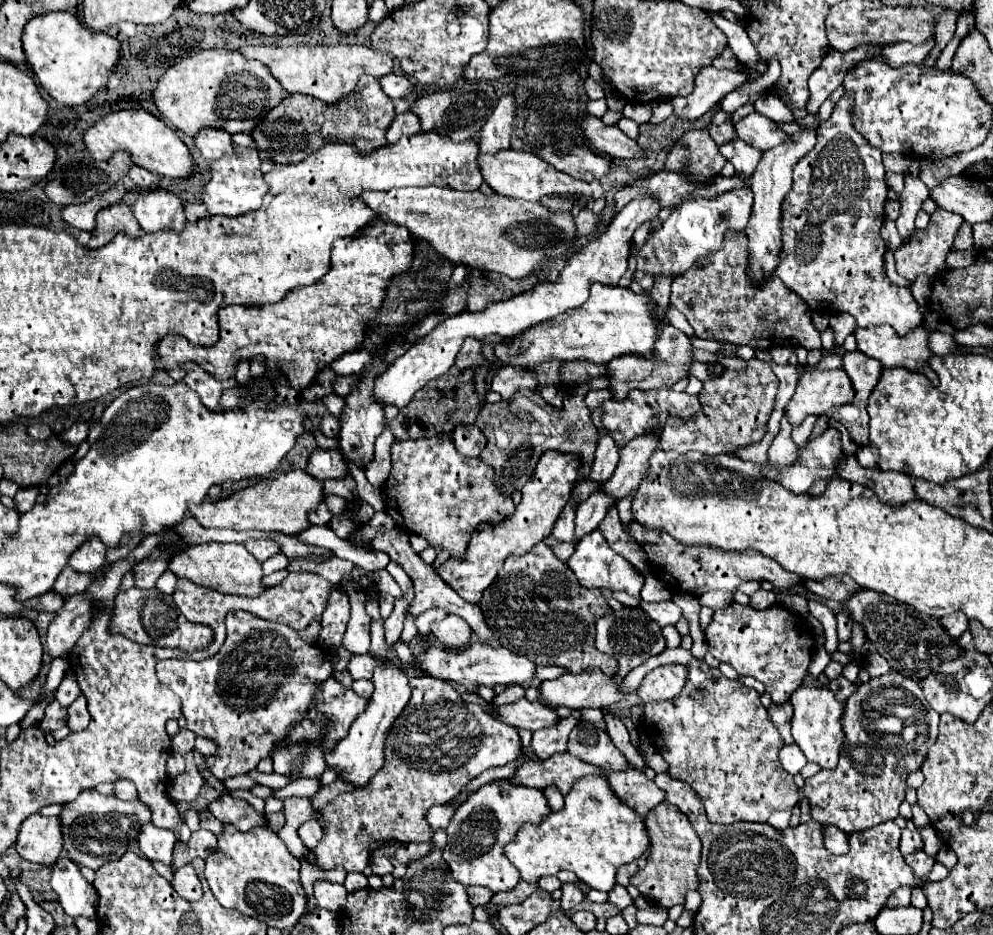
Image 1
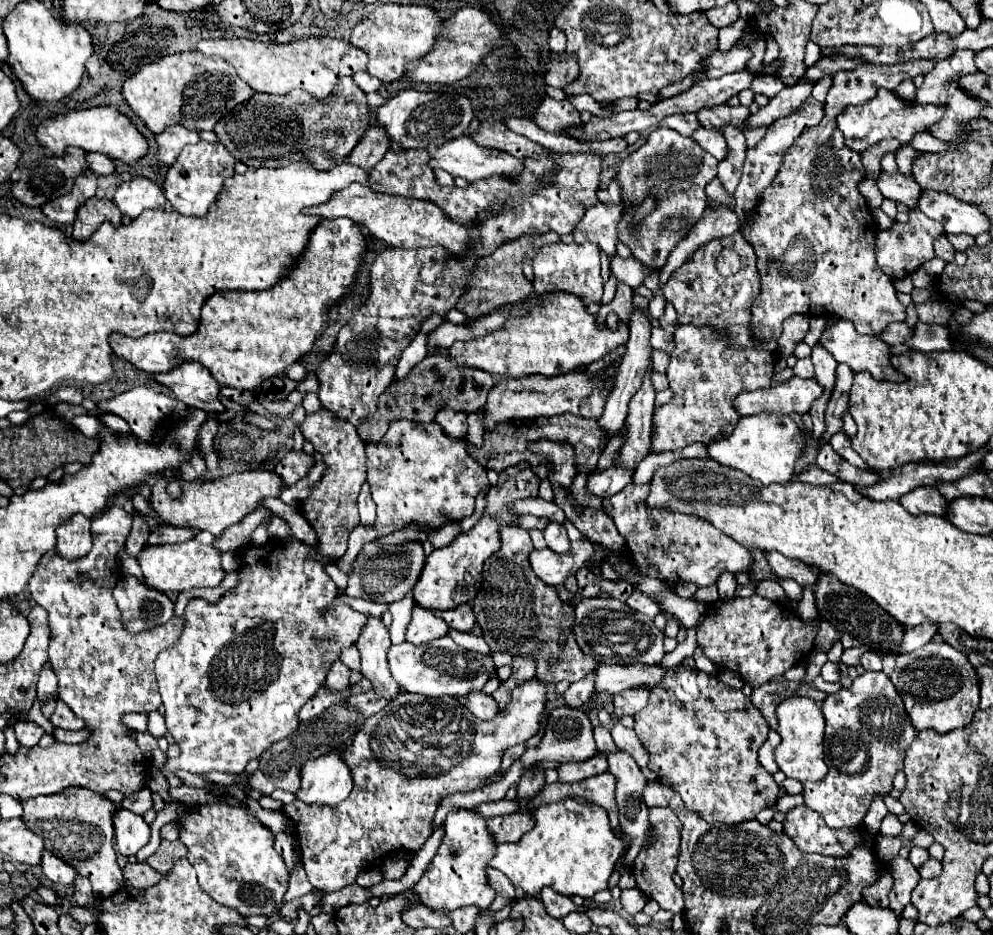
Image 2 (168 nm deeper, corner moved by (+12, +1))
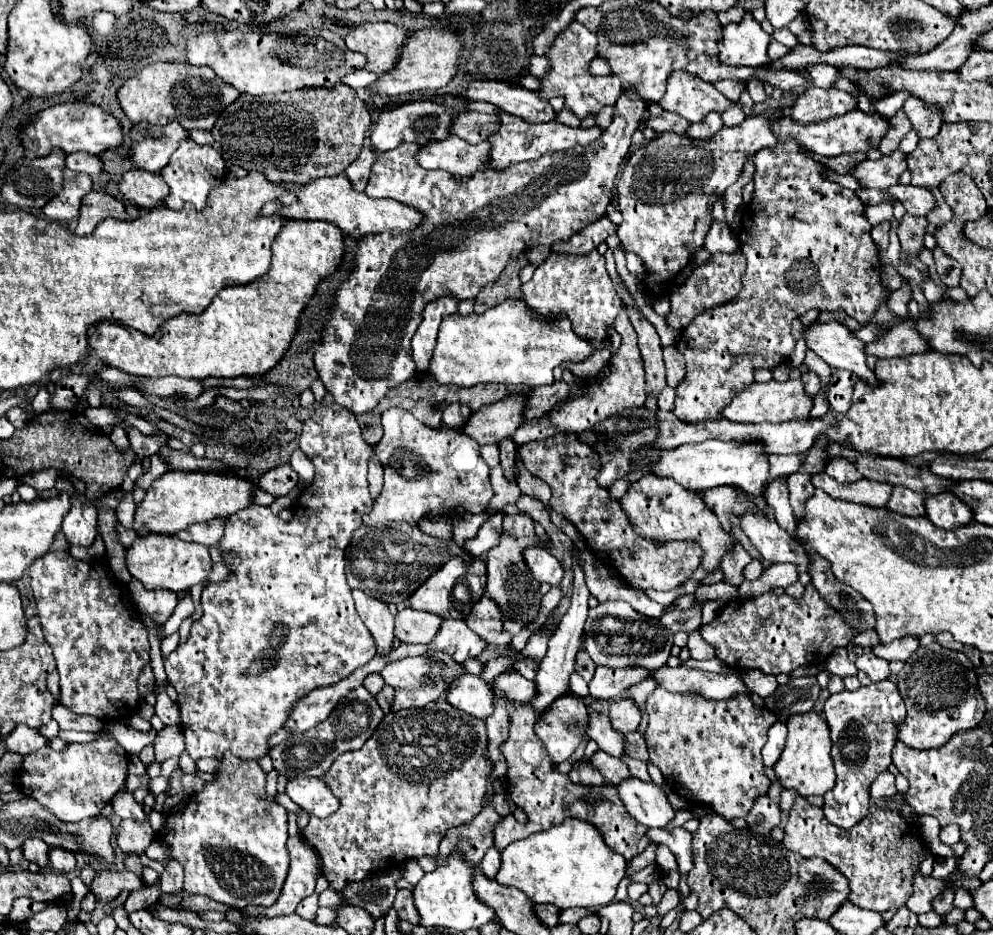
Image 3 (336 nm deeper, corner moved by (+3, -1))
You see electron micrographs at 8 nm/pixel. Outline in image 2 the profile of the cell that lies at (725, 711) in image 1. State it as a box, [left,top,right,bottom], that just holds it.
[635,664,779,824]

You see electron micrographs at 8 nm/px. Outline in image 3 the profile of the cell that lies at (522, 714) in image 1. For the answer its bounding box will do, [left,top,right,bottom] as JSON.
[446,674,494,720]

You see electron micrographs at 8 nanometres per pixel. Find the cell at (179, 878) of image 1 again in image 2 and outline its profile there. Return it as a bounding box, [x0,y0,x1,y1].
[123,862,167,888]

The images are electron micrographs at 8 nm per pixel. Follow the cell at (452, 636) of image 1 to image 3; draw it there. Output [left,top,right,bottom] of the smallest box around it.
[394,606,440,644]

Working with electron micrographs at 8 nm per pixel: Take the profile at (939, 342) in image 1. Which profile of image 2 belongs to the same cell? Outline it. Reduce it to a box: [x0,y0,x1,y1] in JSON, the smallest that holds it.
[881,322,913,346]

